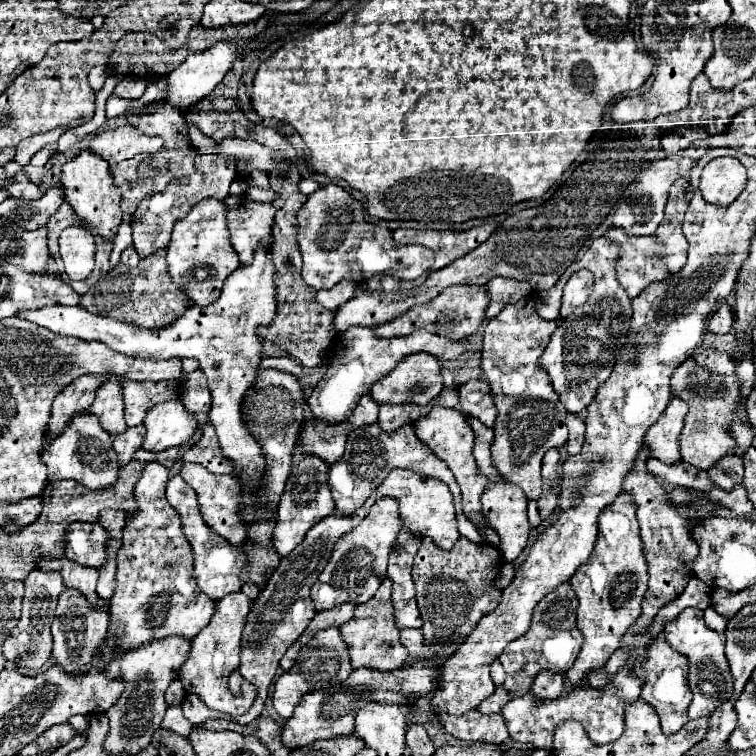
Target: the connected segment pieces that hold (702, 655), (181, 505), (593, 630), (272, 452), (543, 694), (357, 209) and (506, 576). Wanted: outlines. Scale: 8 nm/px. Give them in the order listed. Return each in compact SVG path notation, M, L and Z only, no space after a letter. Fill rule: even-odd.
M684 609L674 621L666 623L664 637L672 649L686 655L690 661L688 683L694 695L690 703L690 719L698 719L714 713L714 709L724 701L728 701L734 693L734 679L724 655L724 635L712 631L704 623L704 615L700 609Z
M172 477L170 483L168 483L168 489L166 489L166 499L170 501L170 505L180 513L182 517L182 529L184 529L184 535L186 539L190 541L192 549L194 549L194 575L198 577L198 587L214 601L222 599L224 595L228 593L236 593L236 591L242 591L246 593L248 597L256 599L258 597L258 589L244 583L240 579L240 571L246 563L246 555L240 547L234 547L234 545L226 545L226 541L222 541L222 537L218 537L216 533L212 533L208 529L208 525L204 523L202 515L200 515L200 507L198 507L198 497L196 497L196 491L180 477Z
M620 491L614 503L610 503L598 517L598 541L590 559L578 567L570 585L580 601L578 605L578 629L584 637L582 651L576 663L566 671L572 685L584 685L584 677L590 669L600 669L618 649L626 629L638 619L640 603L648 585L646 557L642 551L642 539L636 519L636 505L626 491Z
M262 369L256 387L250 389L244 397L242 413L244 413L246 427L262 445L262 451L266 457L266 471L268 471L266 487L268 489L264 489L262 495L268 493L270 501L278 501L280 493L284 491L284 483L288 479L290 465L292 465L292 451L298 439L298 431L300 431L302 421L306 419L304 407L306 407L306 399L304 399L304 389L300 381L288 373L274 371L274 369Z
M542 671L542 673L536 677L534 689L530 689L530 693L532 693L536 699L556 699L556 697L562 695L562 689L564 689L562 675Z
M326 185L308 195L308 201L298 211L298 247L304 259L302 279L312 289L332 289L340 281L356 281L366 283L374 275L392 275L396 279L418 279L430 271L434 263L434 251L420 245L398 245L392 239L392 233L376 223L368 223L362 219L362 203L356 201L350 193L346 193L338 185Z
M502 563L502 569L500 569L500 573L498 573L498 579L494 581L494 587L506 589L506 587L510 585L512 577L514 577L514 567L512 567L512 563Z

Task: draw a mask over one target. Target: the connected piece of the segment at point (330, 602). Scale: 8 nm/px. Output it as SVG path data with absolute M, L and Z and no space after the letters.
M380 497L368 511L368 515L360 521L360 525L338 539L338 545L334 547L326 569L320 573L318 581L312 587L312 601L316 611L332 609L334 605L346 601L356 605L370 601L372 595L378 591L378 585L386 577L388 553L400 533L400 527L402 521L398 511L398 499Z

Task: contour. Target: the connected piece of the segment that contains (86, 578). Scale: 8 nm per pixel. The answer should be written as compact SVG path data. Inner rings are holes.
M38 557L34 561L34 569L40 571L58 571L62 575L62 581L68 589L80 591L92 607L108 607L108 601L102 601L96 595L96 583L98 583L98 569L78 565L74 561L62 559L52 559L52 557Z

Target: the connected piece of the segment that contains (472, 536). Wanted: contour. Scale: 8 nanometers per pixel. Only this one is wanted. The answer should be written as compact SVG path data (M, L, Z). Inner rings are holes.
M374 423L374 425L358 427L348 435L346 453L328 467L328 485L332 489L336 509L342 509L342 513L352 513L352 509L358 509L370 497L370 493L380 485L380 481L386 479L386 473L390 473L390 469L394 469L394 467L412 469L420 475L430 475L430 477L438 477L440 481L446 481L446 485L450 487L450 491L456 499L456 519L458 519L460 535L464 535L470 541L482 541L482 535L478 533L474 523L462 513L460 487L458 487L454 475L450 473L448 465L444 461L438 461L438 457L434 457L430 453L430 449L426 449L426 445L422 445L422 441L418 441L412 425L404 425L396 431L382 431L380 425Z

